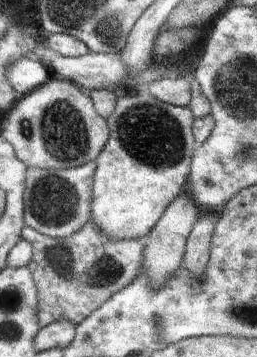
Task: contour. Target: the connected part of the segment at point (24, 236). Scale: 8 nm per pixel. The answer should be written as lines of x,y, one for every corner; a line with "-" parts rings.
90,221
80,231
62,239
46,237
26,225
22,229
21,239
33,247
33,258
27,266
38,290
36,315
41,328
62,319
77,326
113,293
126,287
142,265
142,239
106,239

